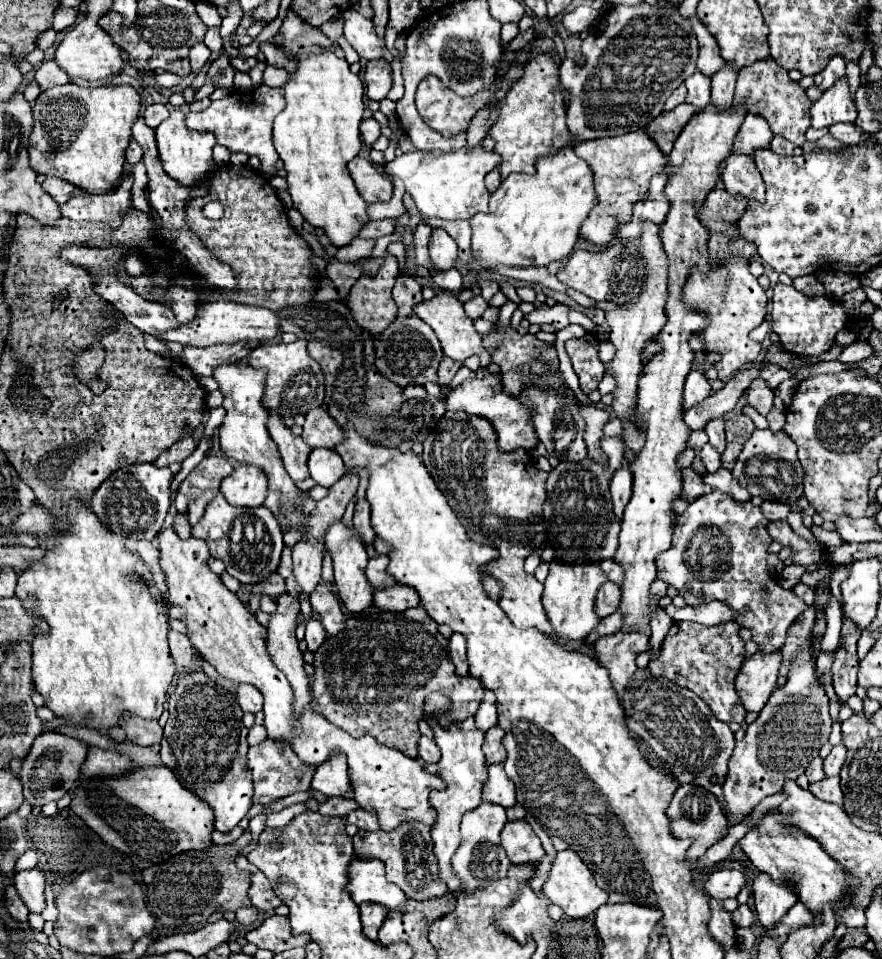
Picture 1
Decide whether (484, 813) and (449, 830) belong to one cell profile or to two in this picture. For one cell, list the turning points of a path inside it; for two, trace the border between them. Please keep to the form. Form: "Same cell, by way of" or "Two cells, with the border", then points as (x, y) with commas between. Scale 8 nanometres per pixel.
Two cells, with the border (464, 883), (461, 877), (457, 876), (452, 865), (453, 856), (456, 855), (461, 847), (460, 825), (463, 816), (469, 810), (477, 808), (484, 801)

